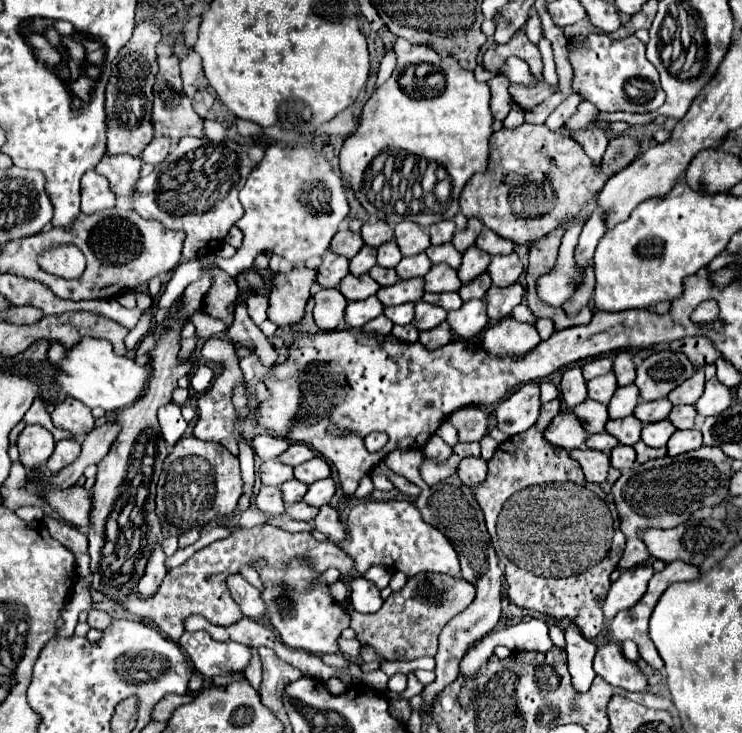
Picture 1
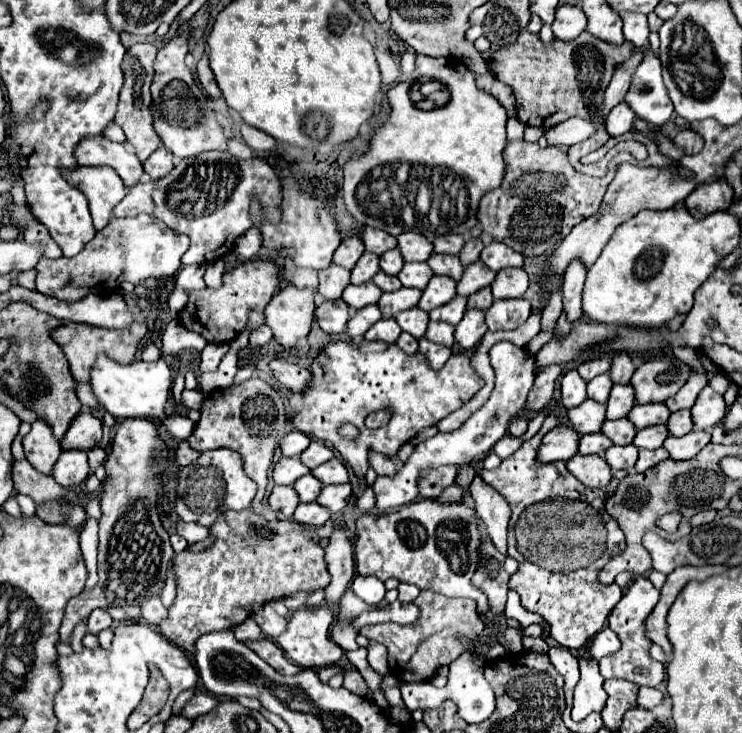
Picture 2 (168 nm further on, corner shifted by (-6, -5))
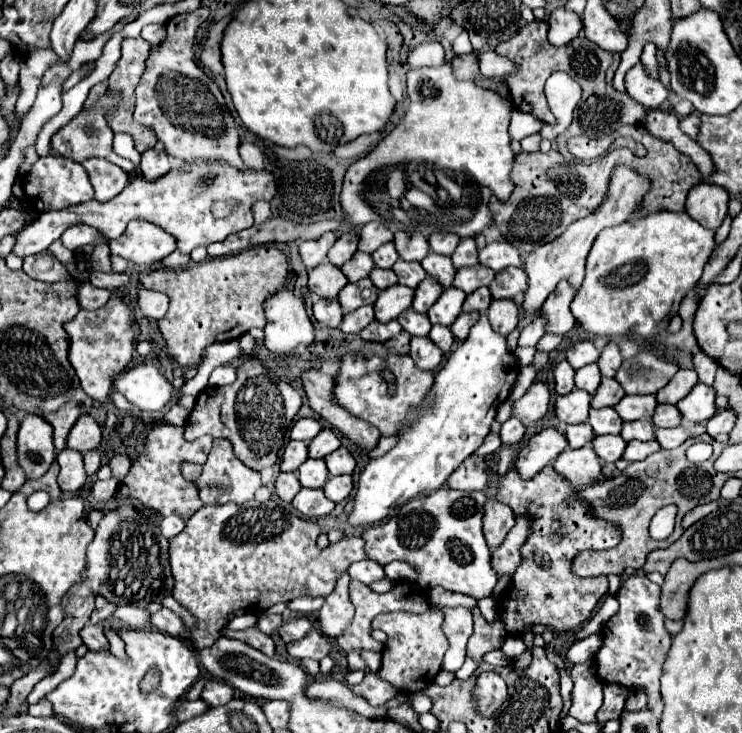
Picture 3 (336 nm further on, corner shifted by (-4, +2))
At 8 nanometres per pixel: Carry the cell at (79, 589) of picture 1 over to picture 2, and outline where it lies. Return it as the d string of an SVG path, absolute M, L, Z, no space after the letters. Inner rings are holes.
M87 519L81 531L81 551L83 551L83 561L89 573L85 589L93 589L95 581L99 581L99 575L97 575L97 521L95 519Z

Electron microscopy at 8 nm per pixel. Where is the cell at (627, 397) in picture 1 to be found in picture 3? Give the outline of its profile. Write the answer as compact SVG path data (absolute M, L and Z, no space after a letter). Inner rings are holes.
M605 378L601 380L601 386L597 388L597 392L593 394L593 402L591 406L593 408L599 408L599 406L615 406L621 398L625 396L625 392L621 390L621 384L615 380L615 378Z

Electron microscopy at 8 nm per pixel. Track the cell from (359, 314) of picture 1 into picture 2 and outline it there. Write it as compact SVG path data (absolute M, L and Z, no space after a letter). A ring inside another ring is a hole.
M367 305L367 307L359 309L359 311L355 311L353 317L351 317L349 323L347 323L347 333L349 333L349 337L355 339L355 337L365 335L365 331L367 331L373 323L377 323L379 319L381 319L381 311L379 311L377 305Z

